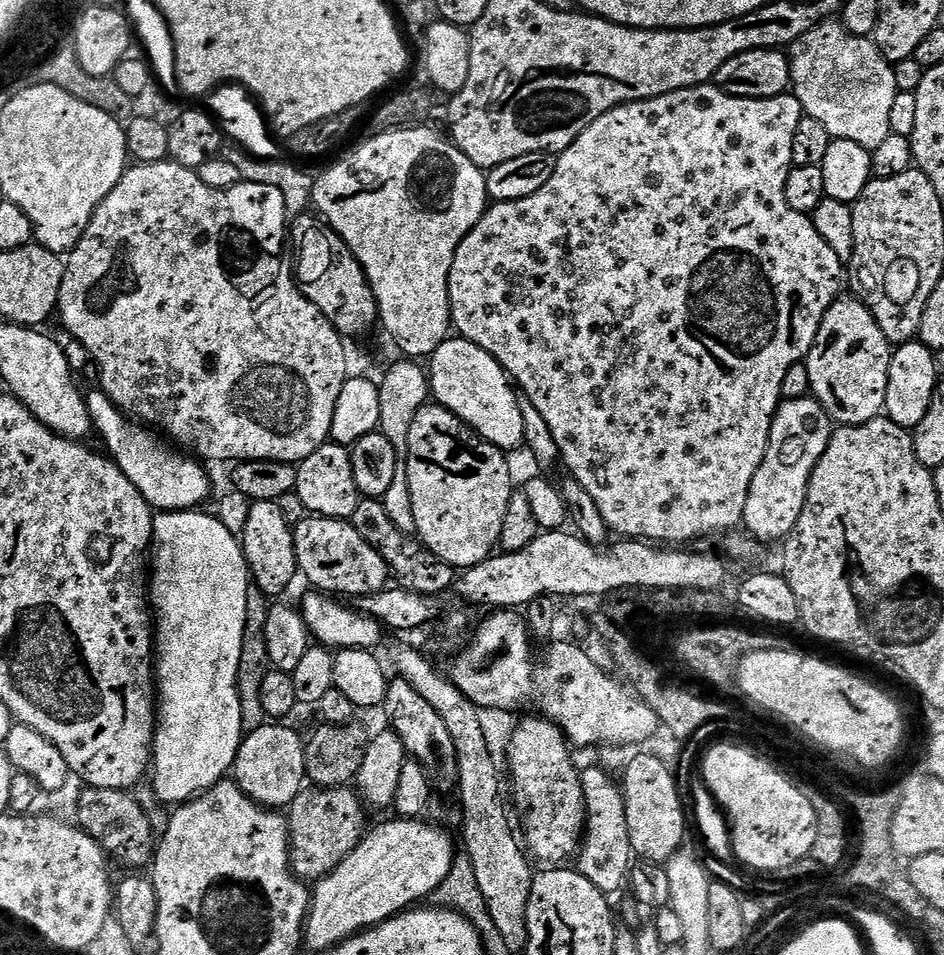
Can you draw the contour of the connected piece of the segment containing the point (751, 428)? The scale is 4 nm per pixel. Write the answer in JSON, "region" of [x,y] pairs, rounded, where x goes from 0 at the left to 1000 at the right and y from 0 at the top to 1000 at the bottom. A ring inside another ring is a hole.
{"region":[[[751,86],[751,87],[749,87],[749,88],[740,88],[740,90],[738,90],[738,92],[724,92],[724,93],[722,93],[722,94],[714,94],[714,95],[713,95],[713,96],[711,96],[711,97],[710,97],[710,98],[701,98],[701,99],[700,99],[700,101],[698,101],[698,102],[697,102],[697,103],[689,103],[689,104],[688,104],[688,105],[678,105],[678,106],[676,106],[676,108],[675,108],[675,109],[660,109],[660,110],[659,110],[659,111],[655,111],[655,112],[654,112],[654,113],[651,113],[651,114],[650,114],[650,115],[646,115],[646,116],[645,116],[645,117],[643,117],[643,118],[642,118],[642,119],[638,119],[638,124],[633,124],[633,125],[632,125],[632,126],[630,126],[630,128],[629,128],[629,129],[628,129],[628,130],[626,130],[626,131],[625,131],[625,132],[621,132],[621,136],[617,136],[617,140],[612,140],[612,145],[611,145],[611,146],[610,146],[610,147],[609,147],[609,149],[607,149],[607,151],[605,151],[605,153],[603,153],[603,155],[601,155],[601,157],[600,157],[600,158],[597,158],[597,159],[594,159],[594,160],[592,160],[592,162],[590,162],[590,163],[589,163],[589,177],[588,177],[588,178],[587,178],[587,182],[583,182],[583,191],[578,191],[578,195],[574,195],[574,199],[570,199],[570,203],[561,203],[561,207],[549,207],[549,208],[548,208],[548,209],[532,209],[532,210],[529,210],[529,212],[525,212],[525,213],[522,213],[522,214],[521,214],[521,215],[520,215],[520,217],[518,217],[518,218],[517,218],[517,219],[516,219],[516,221],[514,221],[514,224],[513,224],[513,226],[512,226],[512,228],[510,228],[510,230],[507,230],[507,232],[505,232],[505,235],[504,235],[504,236],[503,236],[503,237],[502,237],[502,241],[498,241],[498,245],[494,245],[494,249],[493,249],[493,250],[492,250],[492,252],[490,252],[490,253],[488,253],[488,254],[487,254],[487,257],[486,257],[486,258],[485,258],[485,262],[484,262],[484,263],[483,263],[483,265],[482,265],[482,266],[481,266],[481,274],[480,274],[480,275],[479,275],[479,277],[478,277],[478,279],[477,279],[477,295],[476,295],[476,296],[475,296],[475,311],[476,311],[476,312],[477,312],[477,325],[478,325],[478,326],[479,326],[479,343],[480,343],[480,345],[482,345],[482,347],[484,347],[484,346],[485,346],[485,347],[487,347],[487,348],[484,348],[484,349],[486,349],[486,351],[487,351],[487,352],[488,352],[488,353],[490,353],[490,355],[494,355],[494,356],[497,356],[497,357],[498,357],[498,358],[502,358],[502,362],[506,362],[506,363],[507,363],[507,364],[510,364],[510,365],[511,365],[511,366],[515,366],[515,371],[519,371],[519,372],[520,372],[520,373],[522,373],[522,374],[523,374],[523,376],[525,376],[525,378],[526,378],[526,379],[529,379],[529,380],[530,380],[530,382],[531,382],[531,383],[533,383],[533,385],[534,385],[534,388],[535,388],[535,390],[537,390],[537,392],[538,392],[538,396],[539,396],[539,399],[541,399],[541,401],[542,401],[542,402],[543,402],[543,403],[546,403],[546,405],[547,405],[547,406],[548,406],[548,407],[550,407],[550,409],[551,409],[551,410],[552,410],[552,412],[553,412],[553,413],[554,413],[554,414],[555,414],[555,415],[556,415],[556,416],[557,416],[557,417],[561,417],[561,421],[566,421],[566,425],[567,425],[567,427],[568,427],[568,428],[569,428],[569,429],[570,429],[570,434],[574,434],[574,438],[575,438],[575,440],[577,440],[577,441],[578,441],[578,446],[583,446],[583,454],[587,454],[587,463],[591,463],[591,471],[592,471],[592,472],[593,472],[593,482],[594,482],[594,483],[595,483],[595,486],[599,486],[599,488],[600,488],[600,489],[602,489],[602,491],[601,491],[601,493],[602,493],[602,494],[603,494],[603,495],[604,495],[604,497],[605,497],[605,498],[607,498],[607,501],[608,501],[608,502],[610,502],[610,504],[611,504],[611,505],[612,505],[612,506],[614,506],[614,507],[615,507],[615,509],[618,509],[618,510],[619,510],[619,512],[620,512],[620,513],[621,513],[621,517],[625,517],[625,521],[629,521],[629,526],[633,526],[633,534],[638,534],[638,542],[642,542],[642,551],[643,551],[643,552],[644,552],[644,556],[645,556],[645,558],[648,558],[648,559],[651,559],[651,560],[653,560],[653,557],[654,557],[654,559],[655,559],[655,560],[657,560],[657,561],[654,561],[654,562],[657,562],[657,563],[668,563],[668,564],[671,564],[671,565],[676,565],[676,566],[679,566],[679,568],[699,568],[699,566],[695,566],[695,565],[704,565],[704,568],[706,568],[706,569],[708,569],[708,570],[704,570],[704,571],[708,571],[708,572],[725,572],[725,571],[728,571],[728,570],[725,570],[725,569],[727,569],[727,568],[728,568],[728,565],[737,565],[737,564],[739,564],[739,563],[740,563],[740,561],[754,561],[754,560],[756,560],[756,559],[757,559],[757,557],[767,557],[767,556],[768,556],[768,557],[767,557],[767,558],[770,558],[770,557],[771,557],[771,556],[772,556],[772,555],[775,555],[775,554],[771,554],[771,555],[770,555],[770,553],[775,553],[775,552],[778,552],[778,551],[779,551],[779,549],[781,549],[781,550],[783,550],[783,549],[784,549],[784,548],[785,548],[785,546],[787,546],[787,543],[788,543],[788,535],[789,535],[789,534],[790,534],[790,521],[791,521],[791,520],[792,520],[792,514],[793,514],[793,513],[794,513],[794,505],[799,505],[799,496],[800,496],[800,495],[801,495],[801,493],[802,493],[802,492],[803,492],[803,488],[807,488],[807,484],[808,484],[808,483],[809,483],[809,481],[810,481],[810,480],[811,480],[811,467],[813,467],[813,466],[814,466],[814,464],[815,464],[815,463],[816,463],[816,446],[817,446],[817,445],[818,445],[818,440],[819,440],[819,439],[820,439],[820,437],[822,437],[822,429],[823,429],[823,427],[825,427],[825,426],[826,426],[826,424],[827,424],[827,422],[828,422],[828,416],[827,416],[827,413],[826,413],[826,409],[827,409],[827,408],[828,408],[828,396],[833,396],[833,387],[837,387],[837,383],[841,383],[841,382],[842,382],[842,381],[846,381],[846,380],[849,380],[849,378],[851,378],[851,377],[852,377],[852,376],[853,376],[853,374],[855,374],[855,371],[856,371],[856,368],[857,368],[857,366],[859,366],[859,365],[860,365],[860,363],[861,363],[861,362],[862,362],[862,358],[863,358],[863,357],[864,357],[864,355],[865,355],[865,354],[867,354],[867,346],[868,346],[868,345],[869,345],[869,342],[870,342],[870,341],[871,341],[871,333],[872,333],[872,332],[873,332],[873,330],[874,330],[874,329],[875,329],[875,325],[876,325],[876,324],[877,324],[877,323],[878,323],[878,321],[879,321],[879,320],[880,320],[880,319],[881,319],[881,315],[882,315],[882,314],[885,314],[885,313],[887,313],[887,311],[889,311],[889,310],[890,310],[890,309],[891,309],[891,306],[892,306],[892,303],[890,303],[890,296],[892,296],[892,295],[893,295],[893,293],[894,293],[894,289],[895,289],[895,293],[896,293],[896,276],[895,276],[895,273],[893,273],[893,272],[890,272],[890,271],[889,271],[889,270],[888,270],[888,266],[883,266],[883,262],[879,262],[879,258],[875,258],[875,252],[873,252],[873,250],[871,250],[871,245],[867,245],[867,241],[865,241],[865,240],[864,240],[864,238],[863,238],[863,237],[862,237],[862,232],[861,232],[861,231],[860,231],[860,227],[859,227],[859,225],[856,225],[856,224],[853,224],[853,223],[851,223],[851,222],[846,222],[846,221],[845,221],[845,220],[837,220],[837,219],[836,219],[836,218],[835,218],[835,213],[834,213],[834,212],[833,212],[833,186],[834,186],[834,185],[835,185],[835,180],[836,180],[836,179],[837,179],[837,177],[839,177],[839,176],[840,176],[840,175],[841,175],[841,173],[840,173],[840,170],[839,170],[839,150],[840,150],[840,149],[841,149],[841,136],[845,136],[845,128],[846,128],[846,127],[847,127],[847,125],[850,125],[850,123],[852,123],[852,120],[853,120],[853,119],[852,119],[852,112],[850,112],[850,110],[847,110],[847,108],[846,108],[846,107],[845,107],[845,103],[844,103],[844,102],[843,102],[843,99],[842,99],[842,98],[832,98],[832,99],[829,99],[829,101],[821,101],[821,102],[820,102],[820,103],[807,103],[807,104],[806,104],[806,105],[800,105],[800,104],[799,104],[799,103],[782,103],[782,102],[781,102],[781,101],[774,101],[774,99],[773,99],[773,98],[769,98],[769,97],[768,97],[768,96],[767,96],[767,95],[765,95],[765,93],[763,93],[763,92],[760,92],[760,91],[758,91],[758,89],[757,89],[757,87],[754,87],[754,86]]]}

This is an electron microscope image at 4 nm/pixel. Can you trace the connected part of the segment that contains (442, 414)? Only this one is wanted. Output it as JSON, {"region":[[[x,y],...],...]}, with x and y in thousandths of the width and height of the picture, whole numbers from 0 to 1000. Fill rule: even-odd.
{"region":[[[454,421],[434,445],[432,499],[440,560],[468,588],[484,597],[501,595],[526,577],[536,530],[544,508],[531,470],[504,455],[476,427]]]}

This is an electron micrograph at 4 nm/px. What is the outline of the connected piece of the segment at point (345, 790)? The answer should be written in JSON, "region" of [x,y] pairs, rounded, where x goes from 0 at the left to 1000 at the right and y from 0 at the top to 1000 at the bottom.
{"region":[[[327,824],[307,844],[307,908],[323,924],[338,924],[358,908],[381,884],[391,866],[386,855],[388,842],[372,824],[339,825]]]}

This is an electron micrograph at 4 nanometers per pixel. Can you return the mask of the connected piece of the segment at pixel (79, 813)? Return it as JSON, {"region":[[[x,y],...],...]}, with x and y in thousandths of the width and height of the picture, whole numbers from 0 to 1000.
{"region":[[[86,824],[81,838],[79,862],[97,875],[120,902],[132,905],[136,911],[153,911],[160,906],[167,887],[167,871],[161,868],[157,850],[140,835],[139,828],[129,825]]]}

